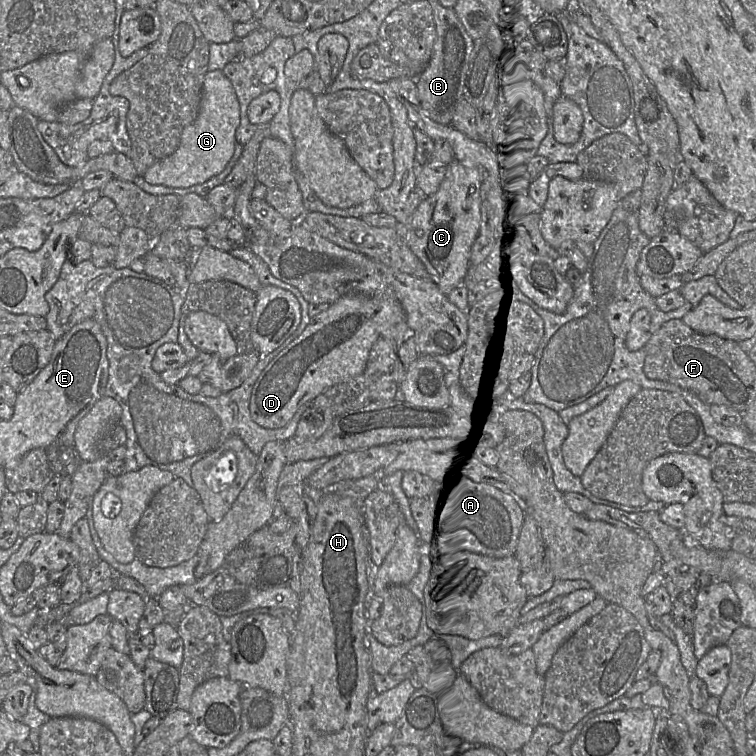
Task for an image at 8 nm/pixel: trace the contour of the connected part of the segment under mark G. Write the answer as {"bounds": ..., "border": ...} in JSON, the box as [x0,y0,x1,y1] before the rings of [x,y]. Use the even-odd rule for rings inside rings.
{"bounds":[145,70,240,188],"border":[[[222,70],[208,71],[203,82],[197,118],[182,131],[175,152],[147,169],[145,181],[152,185],[188,188],[211,179],[224,170],[233,156],[239,124],[240,104],[231,81]]]}

